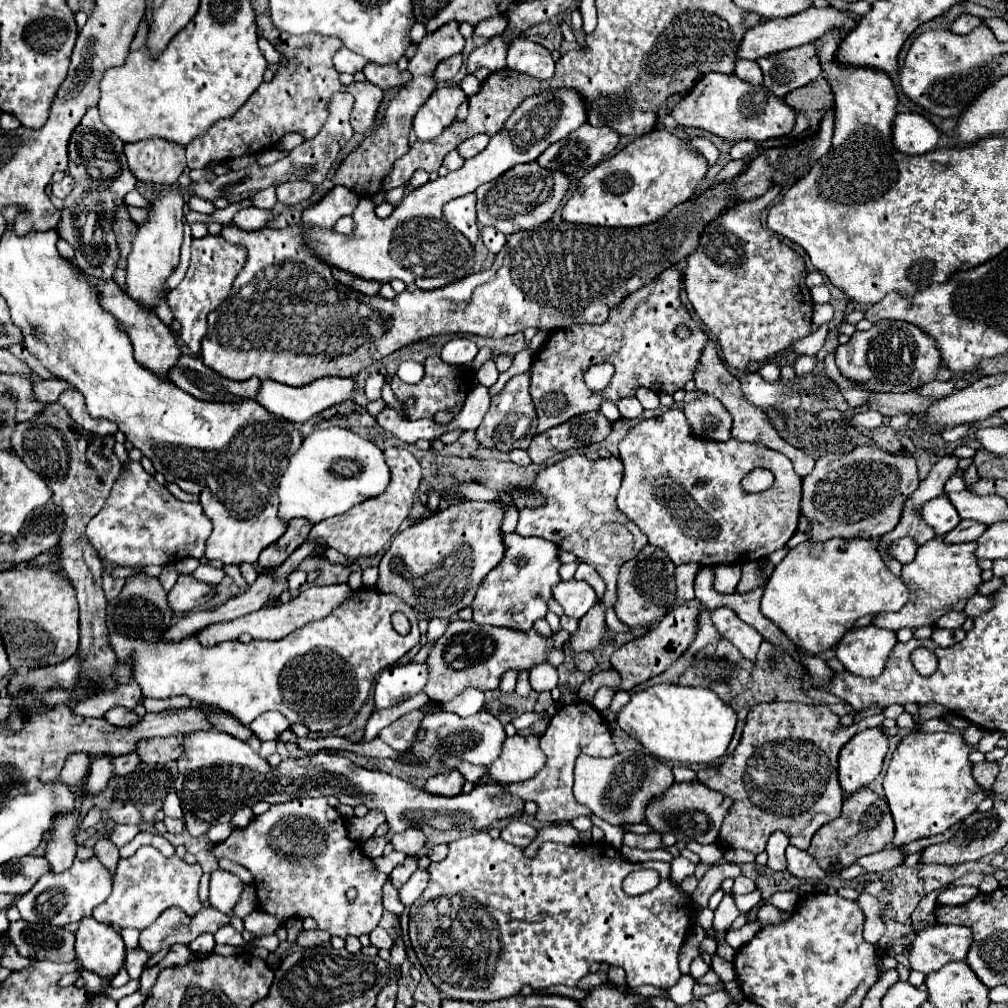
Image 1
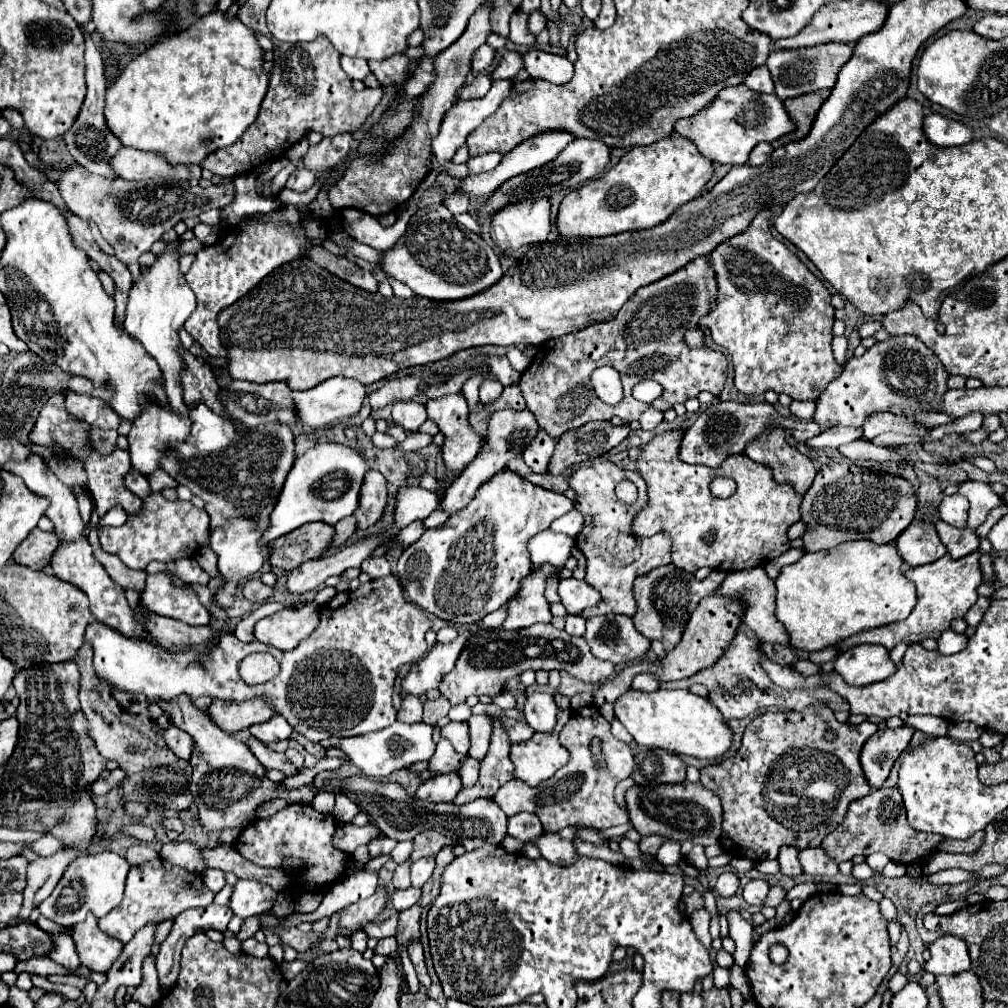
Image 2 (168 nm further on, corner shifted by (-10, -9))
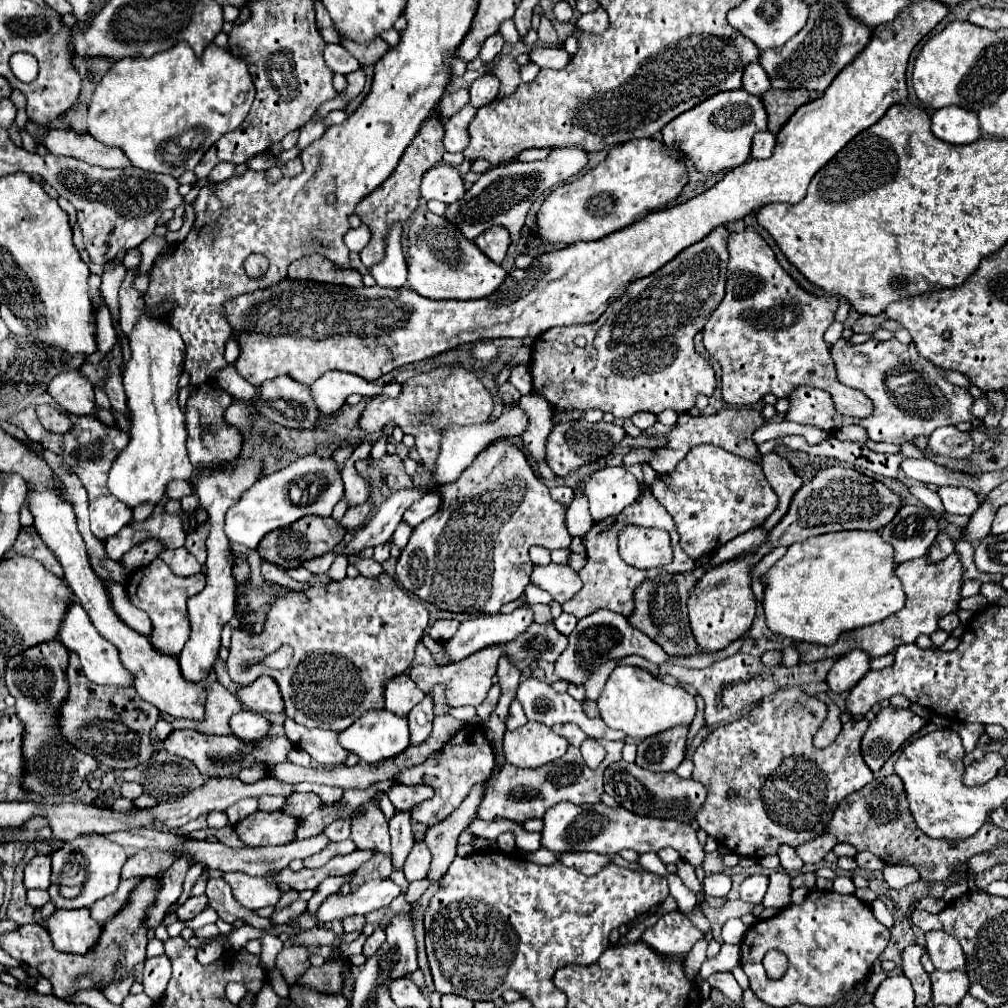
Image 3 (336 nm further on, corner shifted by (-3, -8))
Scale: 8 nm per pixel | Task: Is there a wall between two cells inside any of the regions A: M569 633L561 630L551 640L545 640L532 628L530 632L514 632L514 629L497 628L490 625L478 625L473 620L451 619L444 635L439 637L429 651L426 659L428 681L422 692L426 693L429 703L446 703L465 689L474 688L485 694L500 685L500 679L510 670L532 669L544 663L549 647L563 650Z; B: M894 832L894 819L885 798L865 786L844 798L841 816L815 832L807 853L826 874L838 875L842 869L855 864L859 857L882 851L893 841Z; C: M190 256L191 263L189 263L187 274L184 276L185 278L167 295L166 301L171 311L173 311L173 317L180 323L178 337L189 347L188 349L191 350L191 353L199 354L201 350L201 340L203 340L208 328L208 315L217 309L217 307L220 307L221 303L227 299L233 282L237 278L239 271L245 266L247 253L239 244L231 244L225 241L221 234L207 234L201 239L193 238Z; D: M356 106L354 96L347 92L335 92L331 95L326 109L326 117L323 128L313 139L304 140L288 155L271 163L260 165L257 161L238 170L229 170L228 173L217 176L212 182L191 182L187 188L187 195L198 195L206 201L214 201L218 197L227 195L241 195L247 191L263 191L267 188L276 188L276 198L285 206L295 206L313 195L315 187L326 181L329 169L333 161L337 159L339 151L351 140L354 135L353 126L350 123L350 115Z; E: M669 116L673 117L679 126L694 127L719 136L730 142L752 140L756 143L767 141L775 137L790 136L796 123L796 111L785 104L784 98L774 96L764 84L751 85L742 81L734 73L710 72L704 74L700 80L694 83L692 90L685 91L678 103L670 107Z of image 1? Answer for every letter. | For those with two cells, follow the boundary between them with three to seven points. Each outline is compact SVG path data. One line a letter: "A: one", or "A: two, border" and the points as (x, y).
A: one
B: one
C: one
D: two, border (314, 187), (310, 183), (297, 180), (281, 184), (276, 188)
E: one

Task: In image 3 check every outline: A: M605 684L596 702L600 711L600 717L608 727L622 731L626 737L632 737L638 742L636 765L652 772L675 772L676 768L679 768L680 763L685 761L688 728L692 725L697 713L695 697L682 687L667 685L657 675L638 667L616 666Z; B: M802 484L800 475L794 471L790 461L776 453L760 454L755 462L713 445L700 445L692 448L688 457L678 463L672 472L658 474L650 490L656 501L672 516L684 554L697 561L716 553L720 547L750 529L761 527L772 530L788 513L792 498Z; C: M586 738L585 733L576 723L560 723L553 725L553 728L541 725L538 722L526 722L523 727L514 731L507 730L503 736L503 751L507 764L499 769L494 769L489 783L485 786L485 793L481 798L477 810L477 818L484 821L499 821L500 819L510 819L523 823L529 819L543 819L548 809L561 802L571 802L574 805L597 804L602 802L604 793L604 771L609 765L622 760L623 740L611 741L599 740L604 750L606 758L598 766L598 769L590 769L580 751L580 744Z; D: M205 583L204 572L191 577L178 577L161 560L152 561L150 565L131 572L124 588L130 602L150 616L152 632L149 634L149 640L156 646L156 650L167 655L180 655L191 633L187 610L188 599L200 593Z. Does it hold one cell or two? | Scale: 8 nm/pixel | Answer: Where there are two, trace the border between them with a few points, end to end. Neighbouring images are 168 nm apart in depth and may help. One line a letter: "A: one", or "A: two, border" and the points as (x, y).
A: two, border (687, 728), (682, 725), (675, 726), (648, 736), (638, 742)
B: two, border (757, 462), (770, 488), (778, 499), (775, 509), (761, 526)
C: two, border (553, 728), (567, 740), (564, 754), (537, 768), (520, 768), (507, 764)
D: one

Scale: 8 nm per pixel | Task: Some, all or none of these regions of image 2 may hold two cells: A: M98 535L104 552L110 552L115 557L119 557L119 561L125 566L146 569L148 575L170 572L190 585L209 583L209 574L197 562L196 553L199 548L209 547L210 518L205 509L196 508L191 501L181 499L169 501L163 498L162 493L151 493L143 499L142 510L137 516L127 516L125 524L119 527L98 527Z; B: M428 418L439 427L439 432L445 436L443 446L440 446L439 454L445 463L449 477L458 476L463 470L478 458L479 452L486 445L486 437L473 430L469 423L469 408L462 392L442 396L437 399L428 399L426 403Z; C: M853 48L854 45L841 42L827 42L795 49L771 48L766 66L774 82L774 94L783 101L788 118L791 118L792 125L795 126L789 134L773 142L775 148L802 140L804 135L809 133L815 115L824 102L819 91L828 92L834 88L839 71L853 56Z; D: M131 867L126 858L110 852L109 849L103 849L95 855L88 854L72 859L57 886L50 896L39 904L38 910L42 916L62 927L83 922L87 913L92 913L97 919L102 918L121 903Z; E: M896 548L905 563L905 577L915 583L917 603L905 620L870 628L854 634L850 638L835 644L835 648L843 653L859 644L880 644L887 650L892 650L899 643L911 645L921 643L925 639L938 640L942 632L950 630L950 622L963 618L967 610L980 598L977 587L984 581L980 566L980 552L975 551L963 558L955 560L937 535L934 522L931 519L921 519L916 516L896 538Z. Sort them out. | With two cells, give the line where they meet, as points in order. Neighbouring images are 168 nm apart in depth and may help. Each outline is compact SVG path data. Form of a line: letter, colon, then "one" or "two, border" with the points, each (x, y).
A: two, border (195, 557), (181, 557), (171, 561), (153, 560), (146, 566), (146, 569)
B: one
C: two, border (818, 91), (802, 93), (783, 101)
D: one
E: two, border (947, 553), (924, 565), (905, 566)

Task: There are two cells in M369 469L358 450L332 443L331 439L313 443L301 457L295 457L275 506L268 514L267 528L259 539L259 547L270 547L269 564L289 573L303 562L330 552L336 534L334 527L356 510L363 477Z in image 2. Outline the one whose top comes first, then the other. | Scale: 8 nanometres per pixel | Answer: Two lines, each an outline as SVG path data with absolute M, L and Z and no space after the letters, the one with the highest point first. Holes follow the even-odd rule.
M331 439L324 442L309 445L301 457L295 457L294 464L285 478L283 488L279 491L275 506L272 506L271 514L268 514L268 525L259 539L259 547L268 545L269 541L275 541L291 531L306 525L309 522L326 522L335 527L340 520L351 516L359 504L359 494L363 477L370 467L358 450L346 446L346 444L332 443Z
M309 522L275 541L269 541L268 562L272 567L282 568L289 573L303 562L321 558L330 552L335 528L326 522Z

